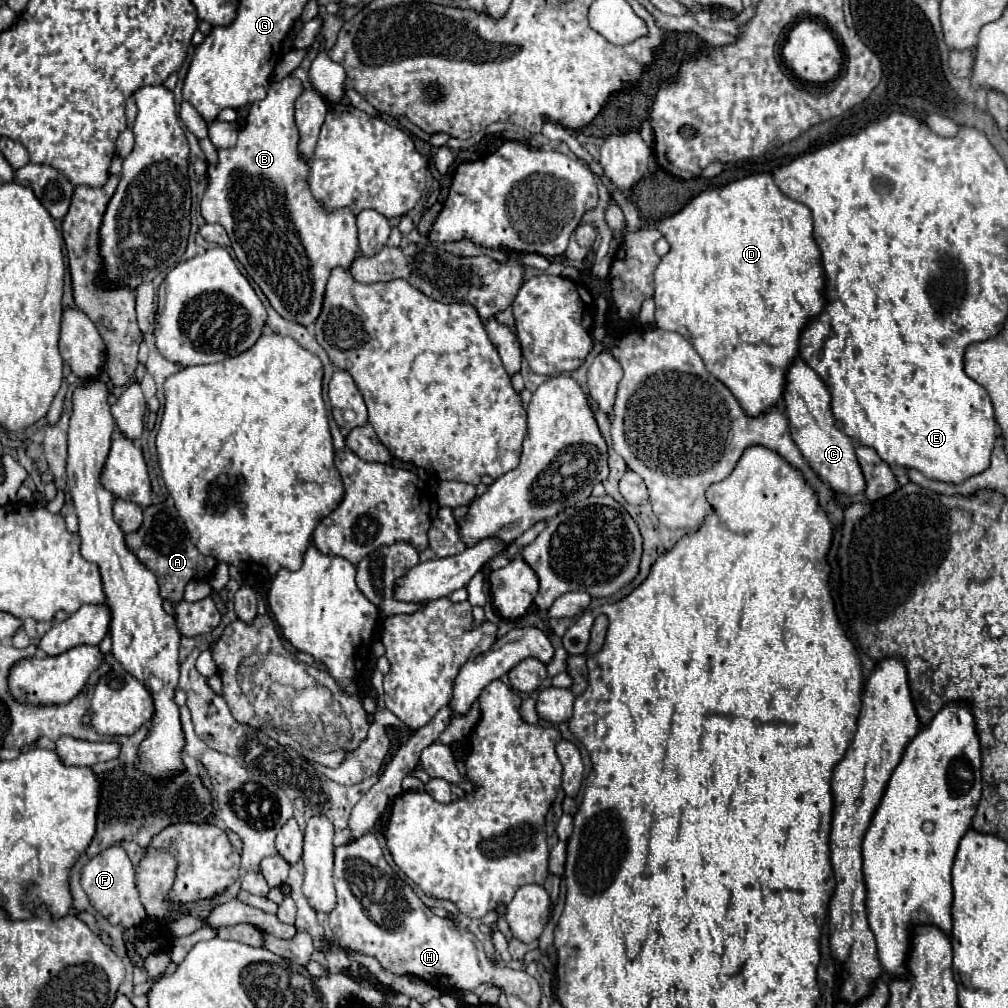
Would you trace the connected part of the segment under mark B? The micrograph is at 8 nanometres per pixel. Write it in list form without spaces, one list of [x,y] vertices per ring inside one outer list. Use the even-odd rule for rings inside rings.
[[[288,76],[280,82],[272,82],[266,98],[252,104],[246,126],[238,132],[236,146],[226,150],[218,148],[218,162],[208,166],[202,216],[206,222],[218,222],[226,228],[238,262],[266,294],[272,308],[286,320],[310,326],[322,310],[322,296],[330,270],[336,266],[350,268],[350,260],[354,260],[358,254],[358,232],[356,218],[350,208],[328,212],[310,192],[310,162],[298,150],[300,132],[296,130],[294,122],[294,102],[300,92],[302,82]]]

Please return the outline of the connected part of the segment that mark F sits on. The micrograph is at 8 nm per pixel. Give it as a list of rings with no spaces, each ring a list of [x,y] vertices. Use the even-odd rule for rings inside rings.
[[[110,846],[102,850],[98,856],[94,856],[84,868],[80,876],[82,888],[86,896],[90,898],[90,904],[94,906],[96,912],[100,912],[110,924],[122,926],[122,928],[134,928],[140,926],[146,920],[144,908],[138,900],[138,890],[136,890],[136,878],[134,878],[134,866],[126,852],[118,846]]]

